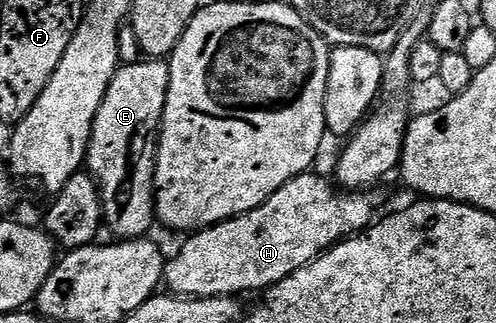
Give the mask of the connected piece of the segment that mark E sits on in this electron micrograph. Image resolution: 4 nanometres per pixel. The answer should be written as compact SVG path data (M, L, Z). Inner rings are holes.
M141 60L130 64L129 66L121 65L116 71L114 80L110 84L110 88L106 92L106 96L102 100L102 108L98 108L98 116L94 120L94 128L92 129L92 139L88 141L88 157L86 159L87 169L93 178L96 179L96 185L100 187L100 205L102 207L102 222L105 227L108 226L113 230L115 237L120 240L129 238L143 238L149 232L152 222L157 221L156 216L156 200L154 197L154 187L156 185L156 144L160 133L160 122L164 119L164 105L166 104L166 96L170 88L170 66L164 60Z

